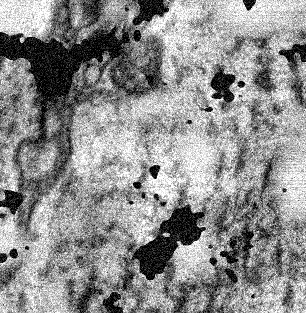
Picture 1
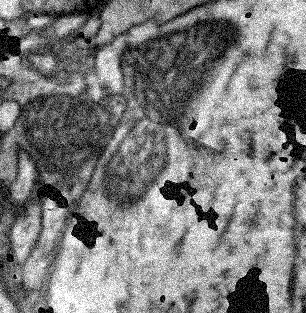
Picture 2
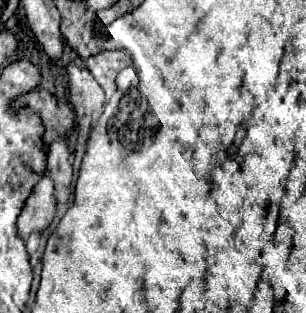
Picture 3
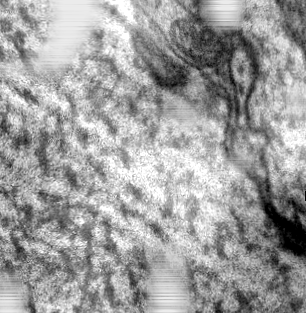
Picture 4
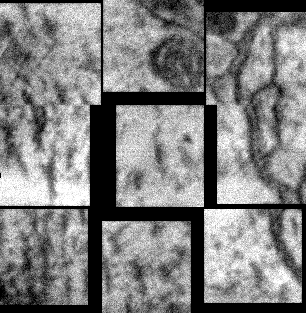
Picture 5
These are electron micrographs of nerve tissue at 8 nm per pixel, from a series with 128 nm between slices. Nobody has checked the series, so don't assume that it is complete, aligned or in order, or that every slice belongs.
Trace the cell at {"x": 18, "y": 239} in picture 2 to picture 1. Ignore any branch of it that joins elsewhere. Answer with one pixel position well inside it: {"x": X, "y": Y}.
{"x": 36, "y": 164}

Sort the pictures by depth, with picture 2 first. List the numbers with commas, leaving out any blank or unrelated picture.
2, 3, 5, 1, 4

